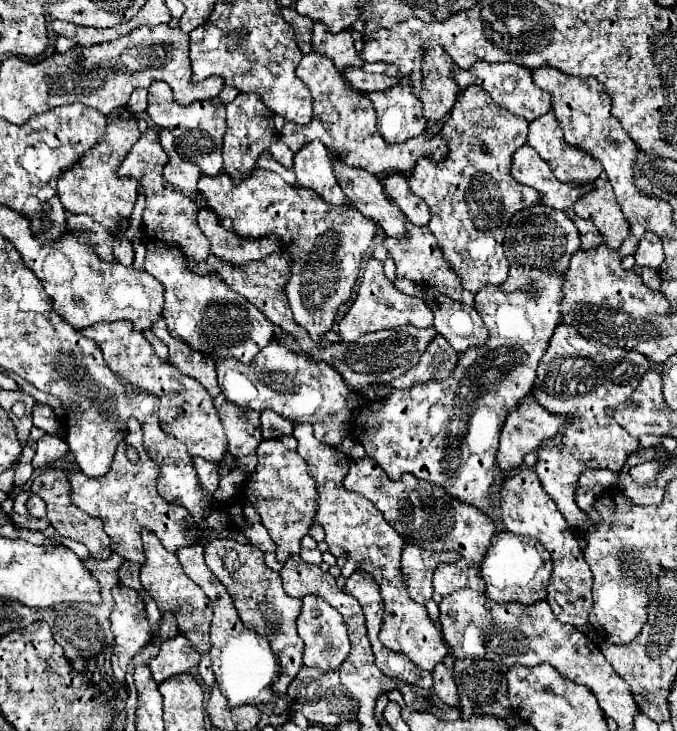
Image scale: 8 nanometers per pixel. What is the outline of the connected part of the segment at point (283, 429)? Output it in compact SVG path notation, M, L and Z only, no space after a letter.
M263 410L261 412L261 432L263 438L275 438L275 436L283 436L283 434L291 434L293 430L293 422L285 420L283 416L275 414L273 410Z

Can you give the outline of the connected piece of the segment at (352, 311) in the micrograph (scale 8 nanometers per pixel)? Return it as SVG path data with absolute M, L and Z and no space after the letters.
M369 258L365 262L363 274L361 274L357 298L353 300L353 304L349 306L345 316L339 320L339 336L345 342L353 342L363 334L379 332L385 328L397 328L403 324L413 324L417 328L429 328L433 324L433 312L421 298L407 296L407 294L395 290L393 282L387 280L383 274L383 264L377 262L375 258Z

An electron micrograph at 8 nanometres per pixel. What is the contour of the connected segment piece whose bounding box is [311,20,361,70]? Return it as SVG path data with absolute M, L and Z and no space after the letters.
M315 20L311 44L313 44L315 52L329 56L335 62L337 70L341 70L345 66L357 66L357 68L361 66L361 60L353 48L353 38L351 38L349 30L339 32L339 34L331 34L331 32L327 32L327 28L319 20Z

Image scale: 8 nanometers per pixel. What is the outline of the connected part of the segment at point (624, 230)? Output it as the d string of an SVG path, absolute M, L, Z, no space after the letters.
M601 174L595 180L595 186L597 190L581 196L581 200L577 200L577 204L569 212L579 218L591 220L599 228L605 246L609 246L611 250L619 250L621 242L629 234L629 222L615 200L609 178Z

